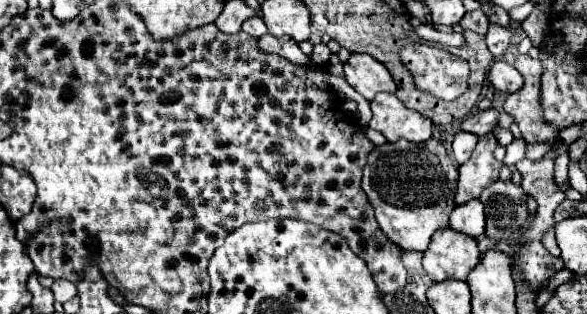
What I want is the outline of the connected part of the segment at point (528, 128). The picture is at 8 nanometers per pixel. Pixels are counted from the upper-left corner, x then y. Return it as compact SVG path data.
M518 55L514 65L522 73L524 85L516 93L507 96L504 111L514 117L526 143L546 143L558 131L542 119L540 107L542 63L538 59L532 59L530 55Z

